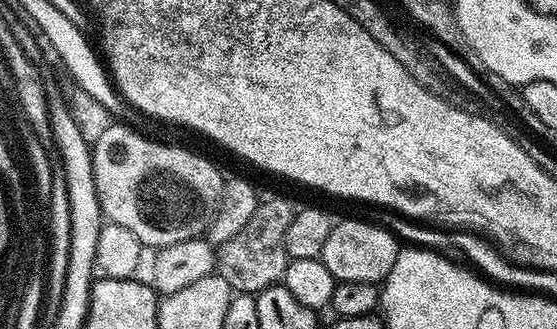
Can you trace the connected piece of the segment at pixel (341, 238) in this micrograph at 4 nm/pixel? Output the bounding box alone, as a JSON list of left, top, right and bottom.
[319,219,398,285]

